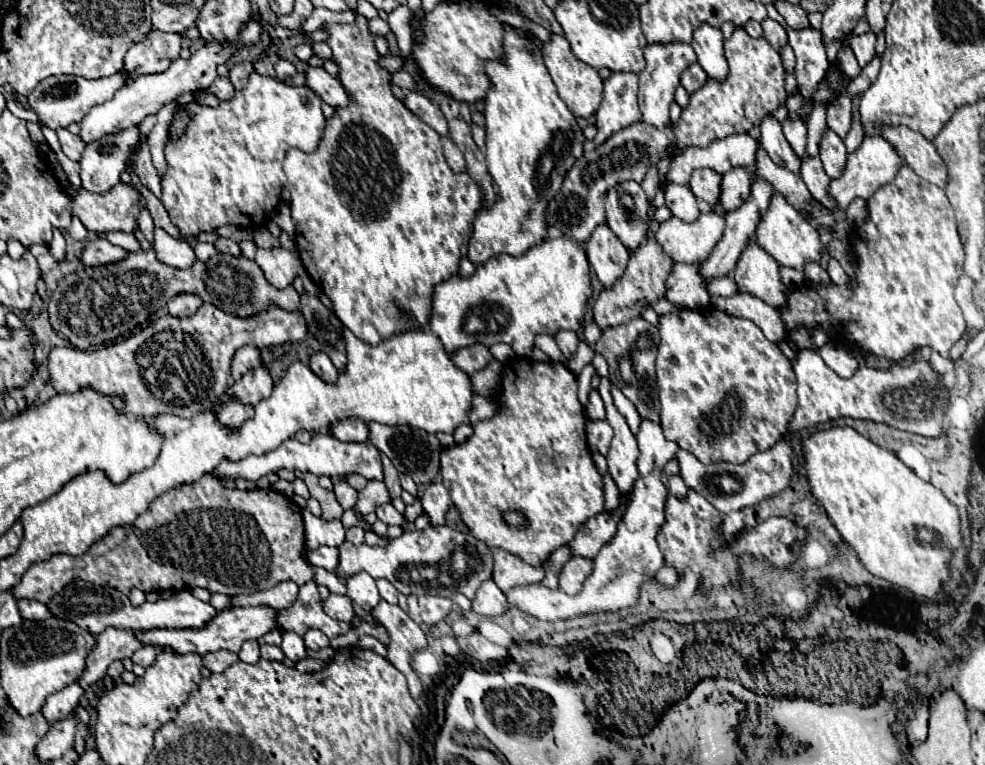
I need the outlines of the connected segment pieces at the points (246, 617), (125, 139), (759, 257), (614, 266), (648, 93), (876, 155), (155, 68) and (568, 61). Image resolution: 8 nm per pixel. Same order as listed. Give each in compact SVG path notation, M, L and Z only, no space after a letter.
M237 607L237 609L219 611L201 629L145 629L145 631L137 631L135 637L145 647L147 645L171 647L179 655L185 655L185 653L205 655L209 651L219 651L219 649L227 649L227 651L239 653L243 641L259 639L261 635L269 633L273 627L277 627L277 621L275 621L275 611L271 607L247 607L247 609Z
M133 125L119 135L107 135L99 143L89 143L81 157L81 187L91 193L107 193L119 183L131 147L139 141L139 127Z
M753 237L739 257L733 279L737 283L737 293L759 297L777 309L787 303L787 287L781 283L779 265L761 247L755 247Z
M607 223L595 227L589 241L585 243L585 251L599 281L605 287L611 287L623 275L629 261L627 249L619 241L619 237L607 227Z
M659 43L659 45L647 45L645 47L645 69L639 73L639 109L643 115L643 123L655 127L655 129L665 129L669 123L669 105L673 103L675 89L679 87L679 75L693 65L695 51L691 45L685 43Z
M879 135L863 137L861 147L857 147L857 151L853 151L853 153L847 155L847 163L845 163L843 175L829 181L827 193L835 201L835 207L829 209L829 213L835 215L839 211L845 211L851 205L851 201L857 199L857 197L869 199L881 185L891 183L891 179L895 177L895 171L899 169L899 165L903 165L903 161L899 159L899 155L895 153L895 149L885 139L881 139Z
M153 29L143 41L135 43L125 55L125 85L149 73L163 73L175 59L179 59L181 35Z
M553 35L551 41L543 43L541 51L543 51L545 67L547 67L551 79L555 83L555 87L557 87L557 93L565 101L569 111L575 117L583 117L585 119L595 114L599 103L601 103L601 91L603 91L603 81L597 75L597 71L593 67L587 67L583 61L575 59L567 39L563 39L561 35Z

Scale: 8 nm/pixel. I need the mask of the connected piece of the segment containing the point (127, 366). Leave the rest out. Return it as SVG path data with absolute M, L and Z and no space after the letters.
M203 303L191 317L165 315L147 329L99 351L61 347L49 353L49 383L55 393L79 393L83 387L121 399L119 411L135 417L155 417L169 413L195 417L209 409L227 391L229 365L233 353L243 345L269 347L299 343L307 337L305 315L271 305L253 317L235 317L211 303Z

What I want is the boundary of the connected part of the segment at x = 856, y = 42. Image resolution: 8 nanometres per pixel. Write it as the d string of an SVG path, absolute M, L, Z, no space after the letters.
M865 33L865 35L845 35L847 43L851 45L857 61L859 61L859 67L865 67L873 57L875 57L875 35L871 33Z

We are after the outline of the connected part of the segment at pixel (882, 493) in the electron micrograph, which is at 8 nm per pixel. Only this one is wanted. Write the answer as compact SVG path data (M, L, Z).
M835 427L819 431L801 441L805 457L805 477L811 495L825 509L841 539L851 547L863 567L879 579L909 589L915 595L933 599L949 575L949 559L953 549L961 547L959 511L947 497L931 483L921 481L909 467L905 467L895 453L875 445L851 427Z

